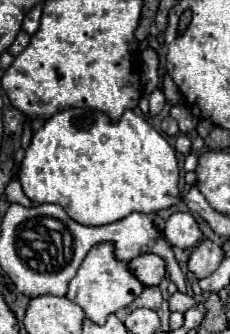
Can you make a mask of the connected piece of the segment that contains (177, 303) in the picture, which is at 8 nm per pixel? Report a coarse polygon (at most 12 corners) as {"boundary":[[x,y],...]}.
{"boundary":[[174,293],[170,311],[186,311],[196,301],[190,295]]}

